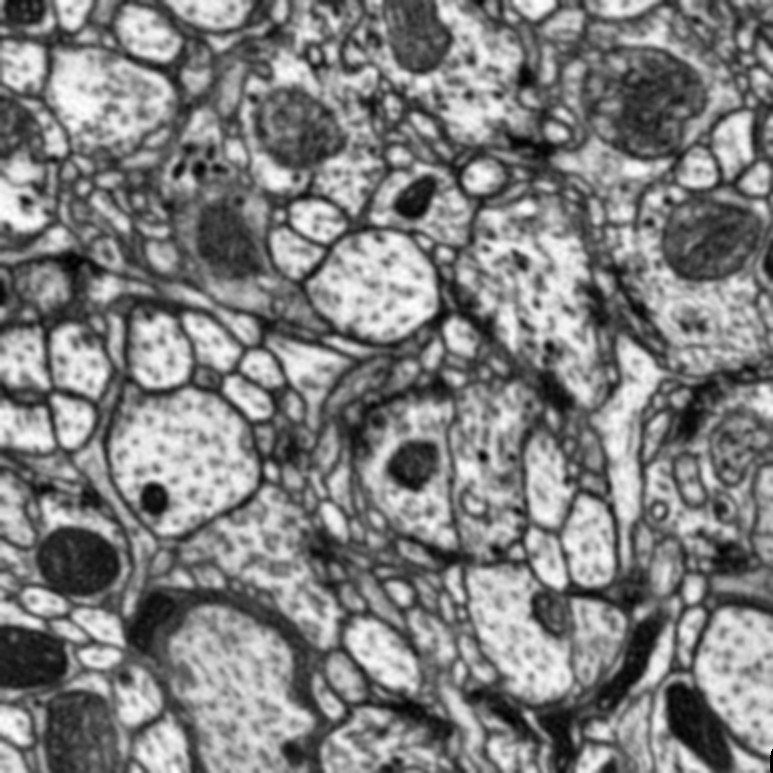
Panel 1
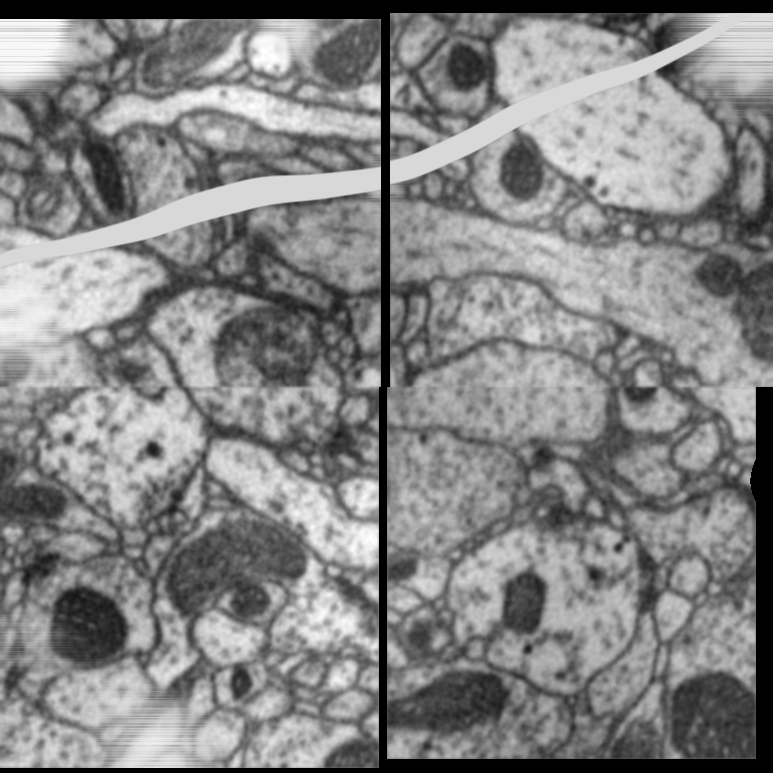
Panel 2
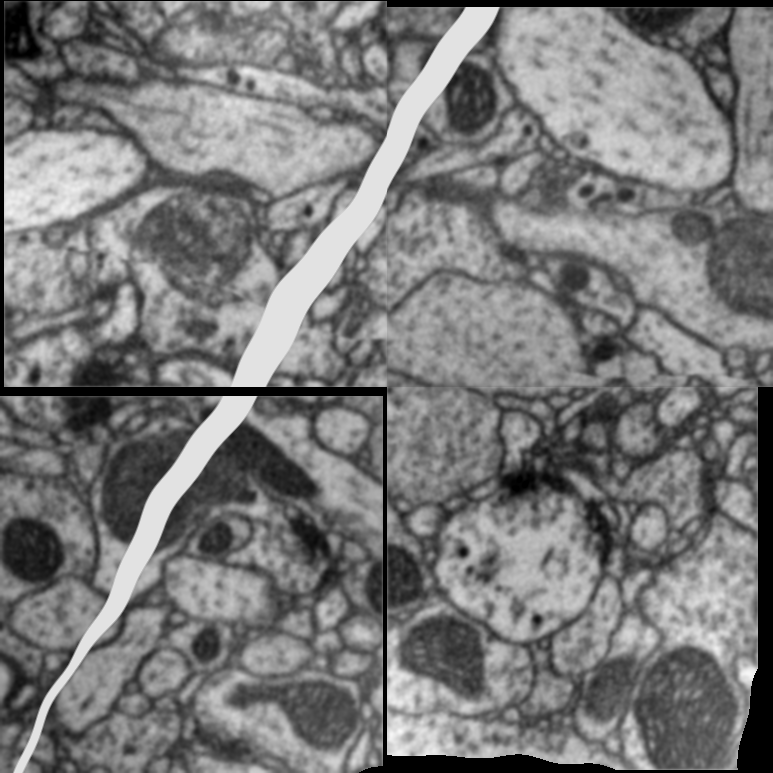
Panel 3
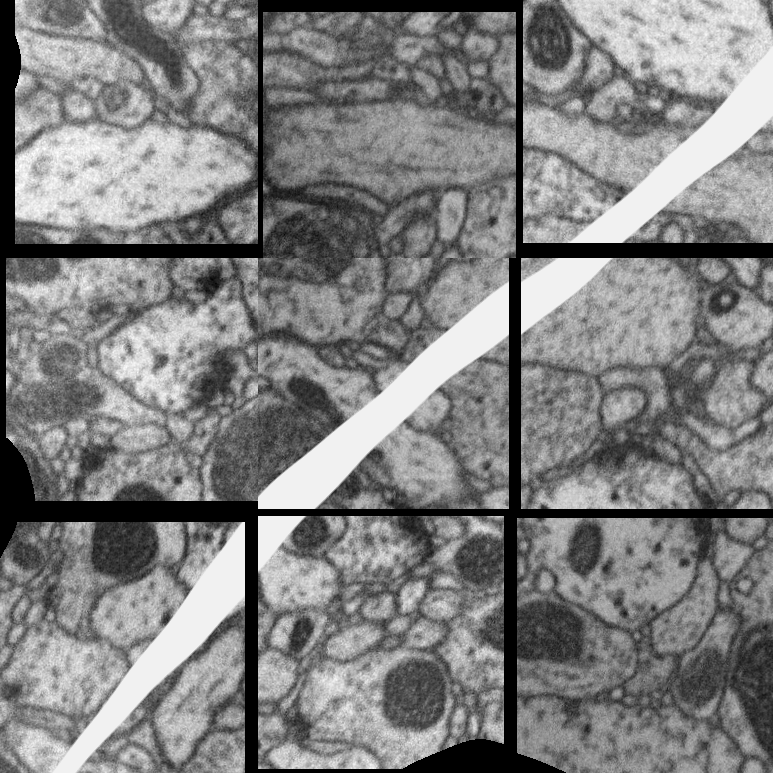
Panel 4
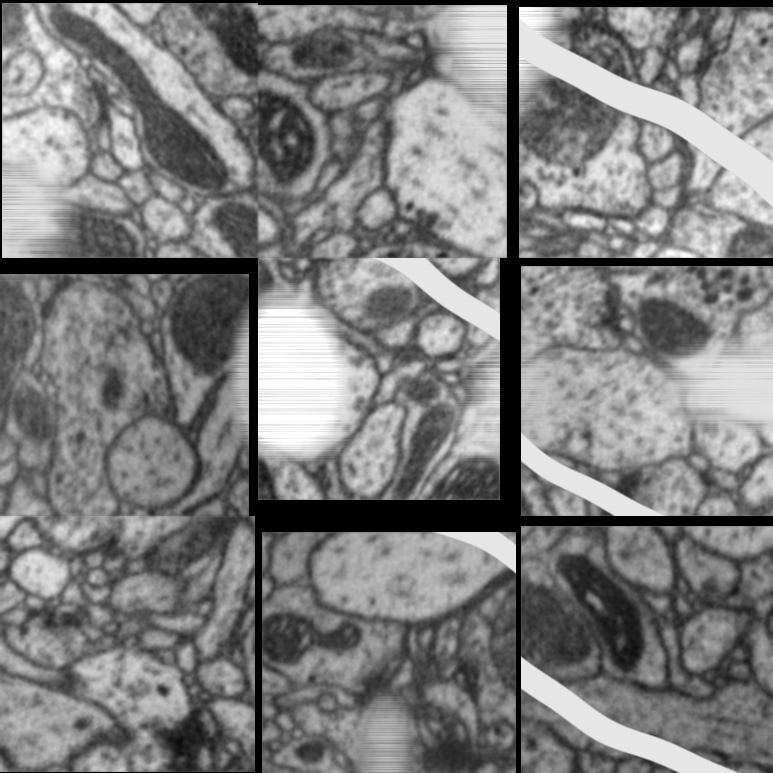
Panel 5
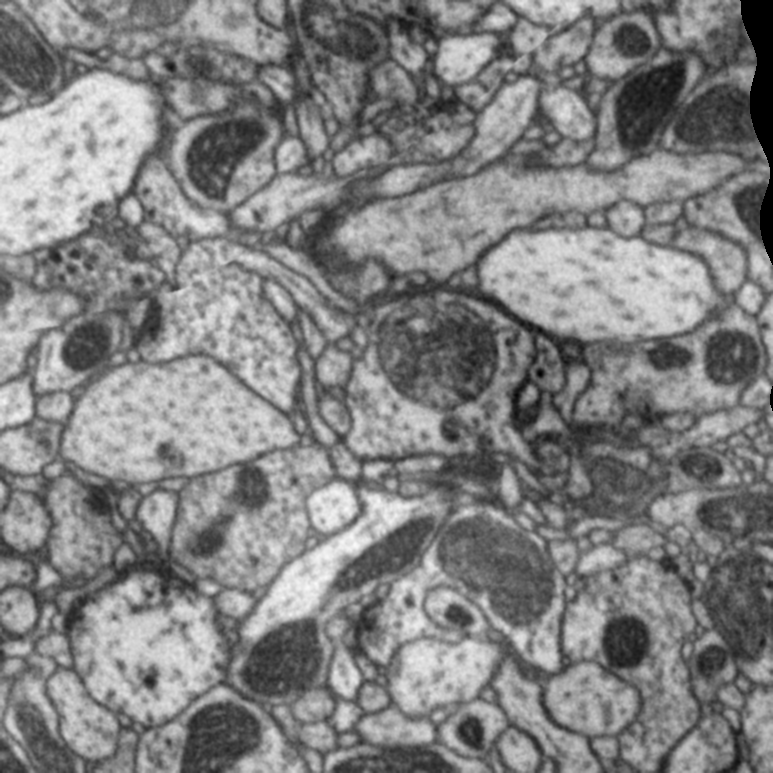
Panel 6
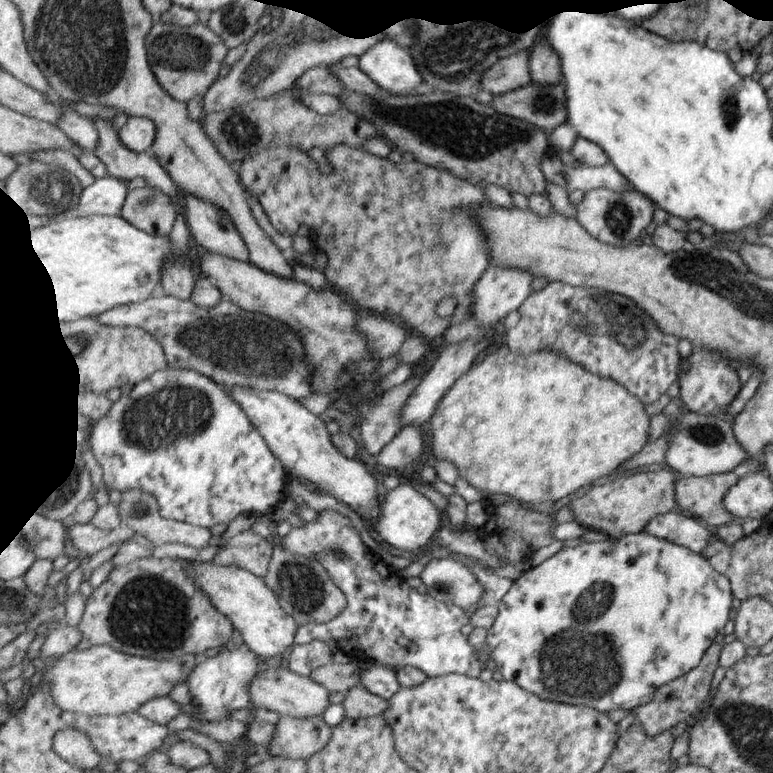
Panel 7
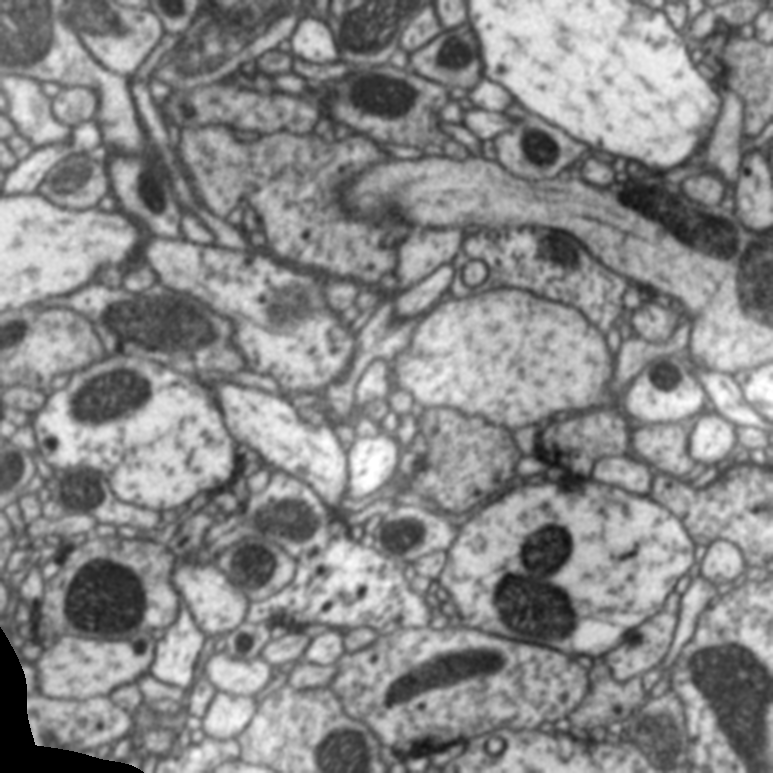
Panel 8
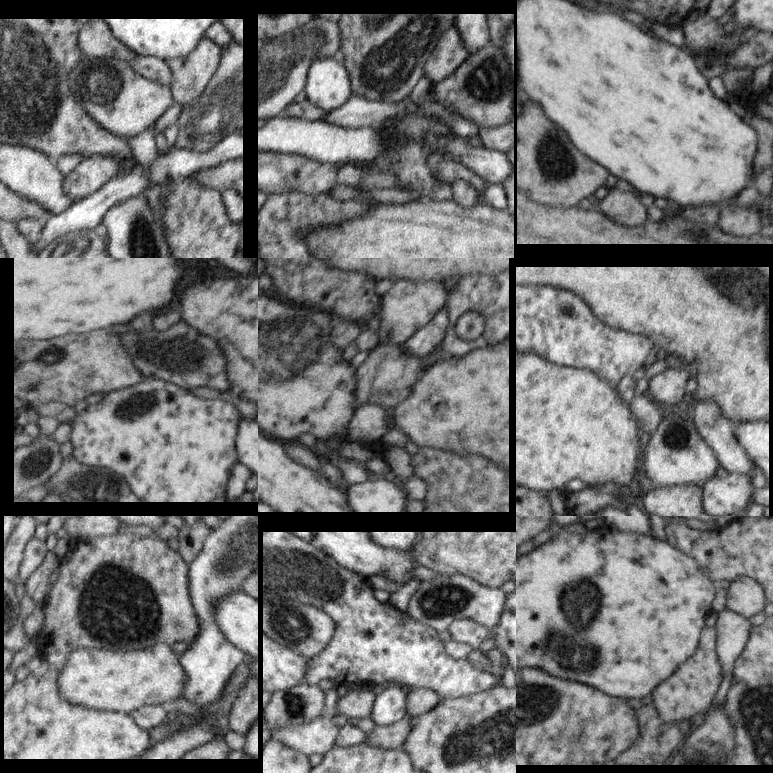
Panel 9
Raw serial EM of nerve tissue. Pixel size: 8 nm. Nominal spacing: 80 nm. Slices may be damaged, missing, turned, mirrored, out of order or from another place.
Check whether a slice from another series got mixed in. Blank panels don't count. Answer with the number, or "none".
1

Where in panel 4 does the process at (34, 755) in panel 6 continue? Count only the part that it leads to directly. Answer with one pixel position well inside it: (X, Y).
(697, 688)

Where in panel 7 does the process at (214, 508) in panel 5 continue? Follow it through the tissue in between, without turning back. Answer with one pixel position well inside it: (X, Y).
(298, 738)

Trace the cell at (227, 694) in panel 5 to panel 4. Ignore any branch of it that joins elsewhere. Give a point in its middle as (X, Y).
(474, 45)

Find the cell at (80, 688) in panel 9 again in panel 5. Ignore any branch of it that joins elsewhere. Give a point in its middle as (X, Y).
(152, 466)

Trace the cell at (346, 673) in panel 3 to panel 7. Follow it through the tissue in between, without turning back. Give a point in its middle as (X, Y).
(361, 704)

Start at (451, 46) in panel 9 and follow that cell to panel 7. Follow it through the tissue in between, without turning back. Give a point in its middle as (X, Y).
(511, 73)

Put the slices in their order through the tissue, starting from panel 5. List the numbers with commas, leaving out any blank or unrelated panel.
5, 6, 3, 4, 2, 9, 8, 7

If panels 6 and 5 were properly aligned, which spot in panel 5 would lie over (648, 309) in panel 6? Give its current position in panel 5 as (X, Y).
(358, 588)

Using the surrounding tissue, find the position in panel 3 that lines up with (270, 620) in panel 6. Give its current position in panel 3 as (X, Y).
(401, 536)

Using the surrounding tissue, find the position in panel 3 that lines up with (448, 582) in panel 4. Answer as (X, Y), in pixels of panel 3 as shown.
(362, 608)

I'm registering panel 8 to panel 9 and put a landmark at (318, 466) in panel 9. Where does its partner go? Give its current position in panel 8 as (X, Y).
(330, 427)

